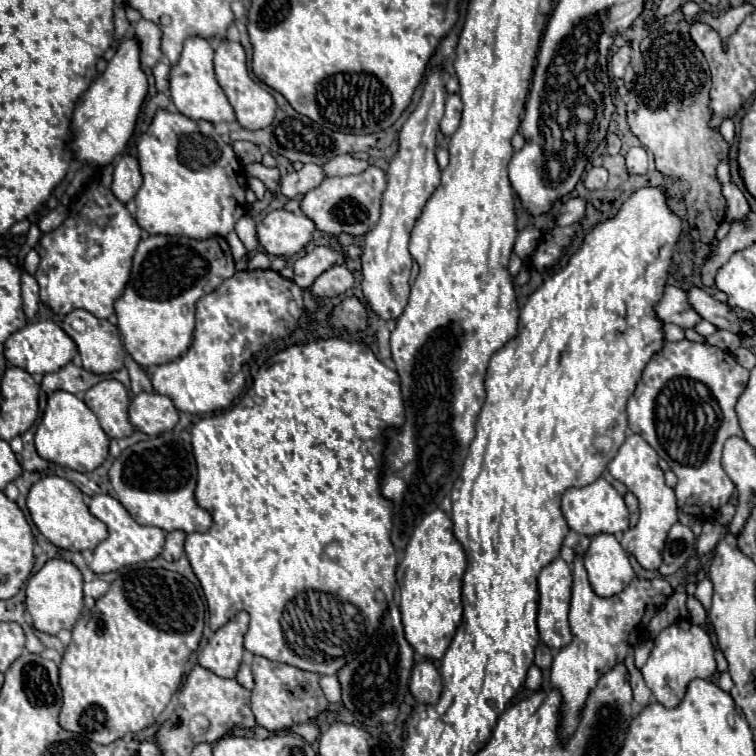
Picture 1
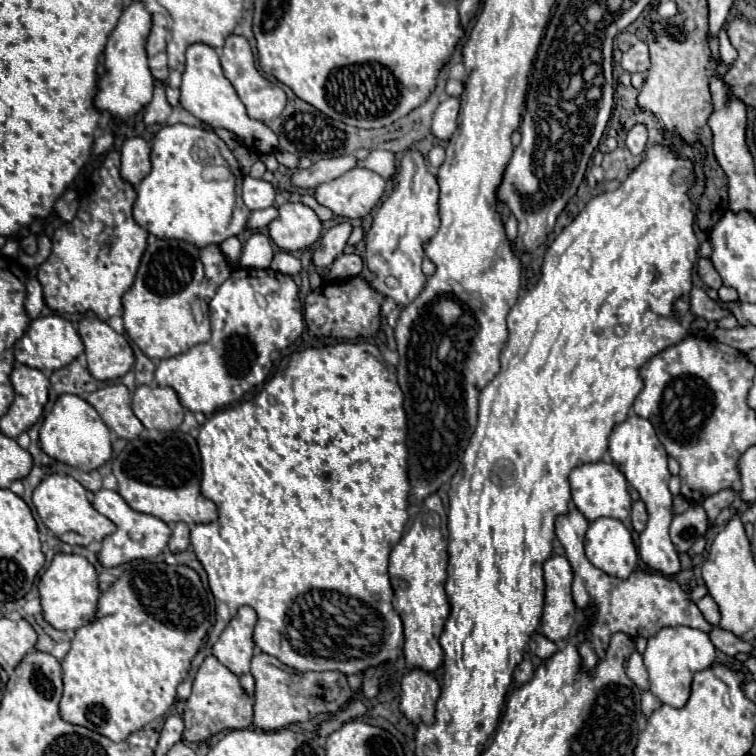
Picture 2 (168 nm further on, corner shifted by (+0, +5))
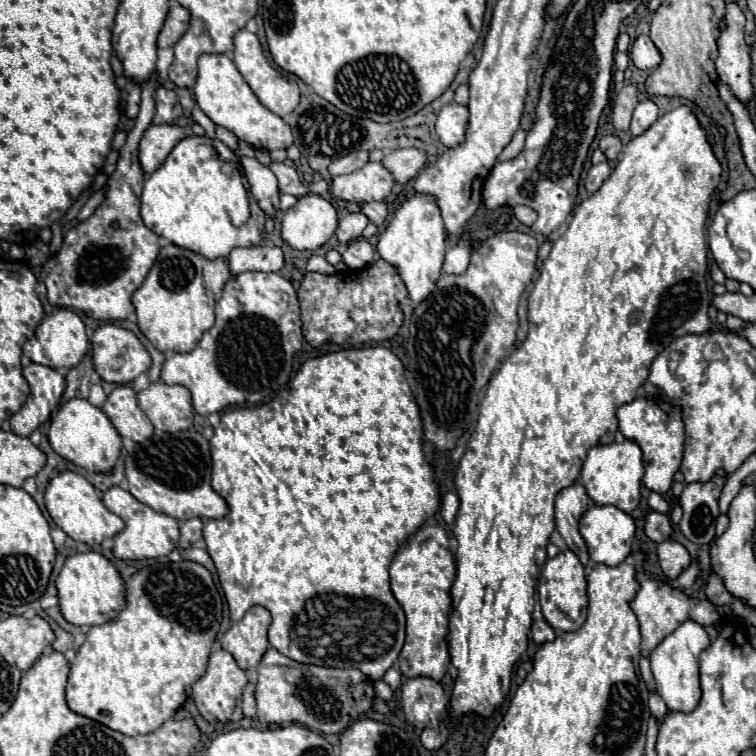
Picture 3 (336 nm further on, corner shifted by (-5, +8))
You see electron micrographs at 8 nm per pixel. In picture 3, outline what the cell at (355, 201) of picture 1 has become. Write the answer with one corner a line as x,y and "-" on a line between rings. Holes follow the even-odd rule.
368,162
364,168
336,176
332,180
332,194
336,200
354,200
354,202
374,202
384,200
392,194
396,180
390,170
380,162

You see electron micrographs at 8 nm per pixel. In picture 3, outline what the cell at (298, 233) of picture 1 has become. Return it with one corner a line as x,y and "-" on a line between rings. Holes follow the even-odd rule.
318,194
302,196
282,218
282,238
296,250
316,250
324,246
336,228
336,206

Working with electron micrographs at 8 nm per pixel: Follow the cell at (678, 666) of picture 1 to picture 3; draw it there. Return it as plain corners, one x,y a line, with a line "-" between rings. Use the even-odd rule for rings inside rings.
688,620
680,624
670,636
666,636
650,654
650,666
656,680
656,690
660,698
666,702
670,712
692,712
700,702
700,680
698,680
698,654
710,646
710,638
706,630

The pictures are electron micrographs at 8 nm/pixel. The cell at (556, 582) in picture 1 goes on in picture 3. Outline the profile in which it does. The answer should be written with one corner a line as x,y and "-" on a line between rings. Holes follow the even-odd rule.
562,550
554,558
546,560
540,580
538,580
538,600
540,600
546,622
554,630
572,632
572,630
578,630
586,622
586,614
588,614
586,574
584,574
582,562
572,550

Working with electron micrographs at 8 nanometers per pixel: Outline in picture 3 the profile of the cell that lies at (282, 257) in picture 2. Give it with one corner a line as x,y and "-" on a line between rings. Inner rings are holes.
252,246
236,248
228,256
230,274
236,278
242,272
280,272
284,266
284,256
278,246

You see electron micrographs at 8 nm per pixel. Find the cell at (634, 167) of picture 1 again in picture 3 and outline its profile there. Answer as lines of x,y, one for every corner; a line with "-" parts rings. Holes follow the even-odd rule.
642,100
636,108
634,108
634,114
632,114
632,126
630,126
630,132
634,136
642,134
644,130
648,130
658,118
658,106
652,102
652,100

